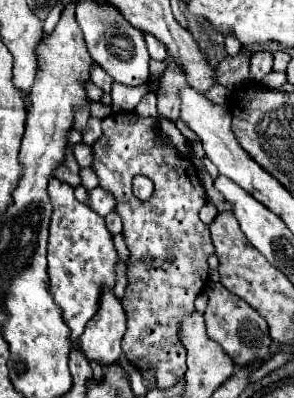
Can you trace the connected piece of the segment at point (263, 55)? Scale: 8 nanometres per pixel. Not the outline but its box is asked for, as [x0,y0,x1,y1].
[251,50,273,82]

